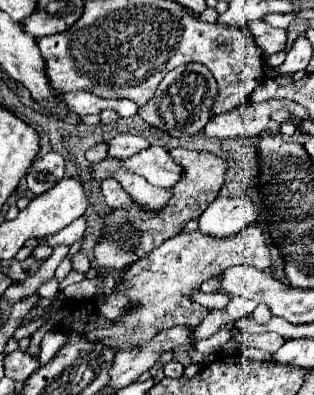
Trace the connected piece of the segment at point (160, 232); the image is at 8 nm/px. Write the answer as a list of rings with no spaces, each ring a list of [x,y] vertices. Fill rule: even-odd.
[[[176,148],[170,150],[172,160],[182,166],[182,178],[176,186],[170,188],[170,200],[166,206],[162,206],[156,212],[142,210],[142,204],[130,202],[128,208],[116,208],[104,216],[102,226],[102,238],[94,244],[94,256],[98,268],[106,272],[124,270],[126,266],[132,266],[134,262],[142,260],[146,254],[150,254],[156,246],[164,244],[168,238],[174,238],[184,230],[184,226],[190,220],[198,220],[200,214],[208,208],[208,204],[218,196],[218,190],[224,182],[226,162],[210,152],[196,152],[196,150],[184,150]]]

